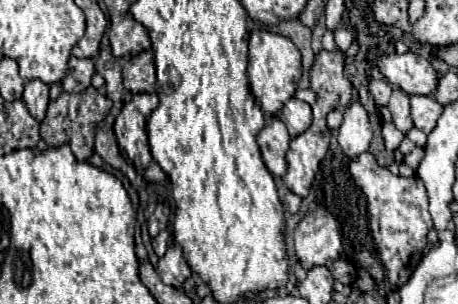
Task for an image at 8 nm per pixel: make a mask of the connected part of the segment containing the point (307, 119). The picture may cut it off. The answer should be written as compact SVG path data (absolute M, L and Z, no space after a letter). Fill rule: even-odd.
M291 97L283 105L281 119L287 125L289 135L297 137L297 135L301 135L311 125L311 107L309 107L309 103L303 103L303 101Z

